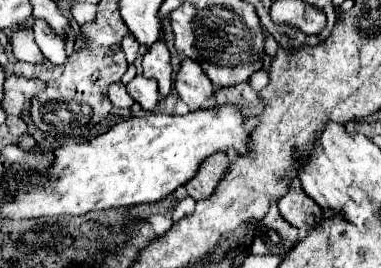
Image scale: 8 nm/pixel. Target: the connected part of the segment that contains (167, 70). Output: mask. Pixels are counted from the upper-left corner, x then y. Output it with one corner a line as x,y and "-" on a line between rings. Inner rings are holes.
158,40
156,44
152,44
152,48
146,50
146,54
142,56
142,68
144,76
156,78
160,96
168,96
172,86
172,64
168,48
162,40

